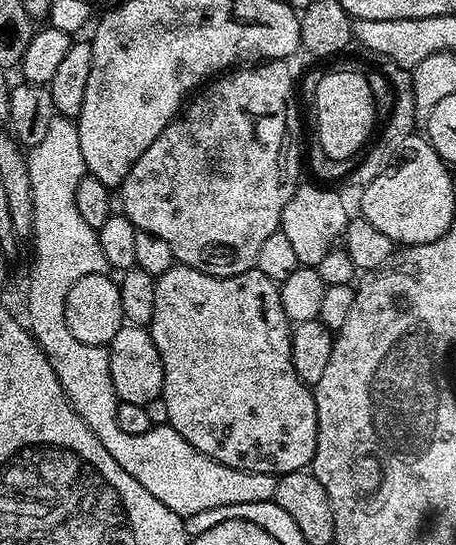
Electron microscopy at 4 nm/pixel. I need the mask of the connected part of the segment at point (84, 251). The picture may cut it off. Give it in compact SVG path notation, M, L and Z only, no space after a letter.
M65 115L54 117L50 125L46 128L46 138L38 141L27 152L28 168L30 169L30 189L34 189L34 225L30 242L32 251L36 254L36 260L32 263L32 284L28 287L28 319L26 326L31 331L36 343L46 353L54 373L58 373L58 381L66 393L69 405L90 425L90 433L102 441L106 453L146 489L146 493L154 493L166 509L170 509L180 516L188 516L192 513L199 513L202 509L213 509L220 505L242 505L243 502L275 500L277 476L266 473L250 473L242 469L230 469L230 465L216 463L210 457L198 453L182 433L178 433L173 427L152 426L149 431L141 435L131 435L125 433L118 426L116 420L116 390L114 381L110 381L110 357L107 346L86 345L85 342L78 341L70 333L64 320L64 306L66 297L71 286L79 278L87 277L90 274L105 274L109 270L108 262L102 253L102 245L96 236L97 228L86 225L86 220L80 216L78 209L74 206L74 192L78 189L78 181L86 174L84 158L82 157L82 141L78 141L77 120L67 119Z

